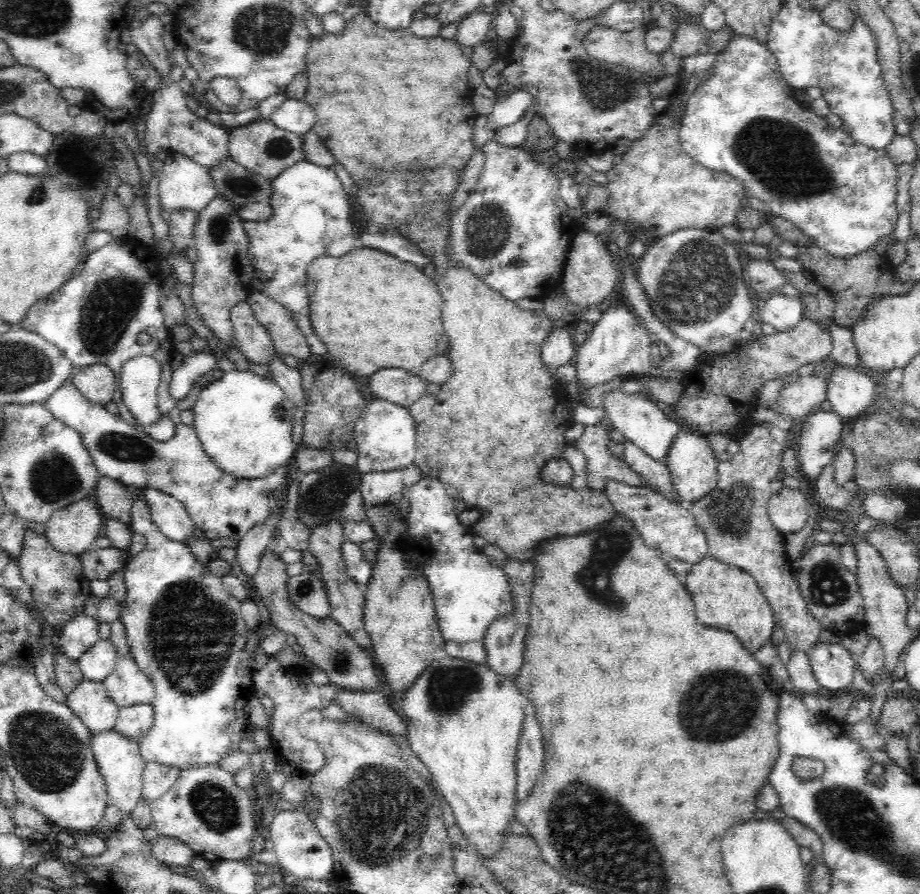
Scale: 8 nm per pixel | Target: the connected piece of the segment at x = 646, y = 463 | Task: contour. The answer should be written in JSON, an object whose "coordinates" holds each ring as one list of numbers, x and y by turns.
{"coordinates":[[630,441,623,442,623,445,625,449,622,461,638,474,640,481,642,481,642,486,664,496,672,503,680,504,680,494,676,491,667,465,658,463]]}

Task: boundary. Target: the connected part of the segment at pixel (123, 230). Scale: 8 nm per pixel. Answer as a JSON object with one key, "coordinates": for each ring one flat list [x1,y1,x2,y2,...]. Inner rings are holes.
{"coordinates":[[116,192,104,196,98,218,92,222,91,232,108,232,114,239,126,238,130,220,128,210,118,200]]}

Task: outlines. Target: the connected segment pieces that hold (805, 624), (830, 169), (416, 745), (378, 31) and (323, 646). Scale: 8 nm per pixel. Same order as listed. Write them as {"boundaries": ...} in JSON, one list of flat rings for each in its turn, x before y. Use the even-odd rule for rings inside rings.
{"boundaries":[[[771,422,752,425,745,437,738,440,739,451,730,460,719,461,719,479,716,490,695,502,689,511,694,516,698,528,704,531,708,543,707,555,731,567,740,568,754,577,760,592,774,613,774,624,782,628,784,640,791,652,802,652,807,656,811,648,820,642,820,634,824,628,820,620,807,609,805,598,800,592,799,582,793,574,793,563,785,554,784,534,774,526,770,518,770,510,768,510,769,500,775,496,774,480,782,477,782,455,787,447,772,439,771,429,774,427]],[[730,29,728,44,716,53,715,60,706,71,706,76,700,84,690,92,686,100,678,132,678,140,682,150,702,166,714,172,732,176,744,185,745,194,762,200,768,206,773,216,778,216,790,222,798,231,808,236,821,250,835,258,854,258,870,248,874,249,881,240,890,239,896,229,899,214,897,206,897,164,888,156,885,150,874,150,856,142,844,129,835,129,828,124,826,118,815,114,810,104,797,98,796,90,792,88,779,69,778,59,768,50,765,42,760,42,752,36,744,36]],[[453,657,435,660,402,698,408,746,432,773,435,784,454,812,460,831,470,839,472,852,481,852,483,856,498,852,505,833,509,831,510,822,514,819,517,804,514,795,515,763,525,708,530,705,528,699,510,677,494,672,487,665]],[[358,14,349,22,344,24,344,30,340,34,332,34,327,30,322,30,320,36,310,36,308,38,308,48,304,58,306,61,306,76,308,84,304,93,303,100,306,101,316,113,313,129,317,132,324,146,335,156,337,162,340,162,350,173,350,176,358,184,362,178,374,178,376,168,390,172,392,166,398,168,412,168,418,170,422,166,440,166,440,164,449,164,455,170,463,170,468,160,472,156,474,148,473,143,473,124,477,119,476,111,471,107,471,99,474,97,472,89,468,84,468,70,472,66,471,58,463,51,462,47,456,43,455,39,444,39,440,36,434,38,418,38,410,29,389,31,382,29,376,23,369,20,368,16]],[[268,549,263,554,259,571,253,579,256,592,268,607,271,622,277,630,295,636,296,643,300,644,302,654,310,661,311,667,326,672,330,684,337,684,338,687,350,691,383,692,380,678,376,677,377,666,370,652,356,644,348,632,329,616,316,619,300,611,289,599,287,578,286,565]]]}

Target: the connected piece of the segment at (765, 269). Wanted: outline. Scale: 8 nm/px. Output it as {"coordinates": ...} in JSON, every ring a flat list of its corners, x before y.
{"coordinates":[[764,259,752,260,747,268,744,268,744,278,748,286,760,294,775,292,789,284,787,276,778,270,770,261]]}

